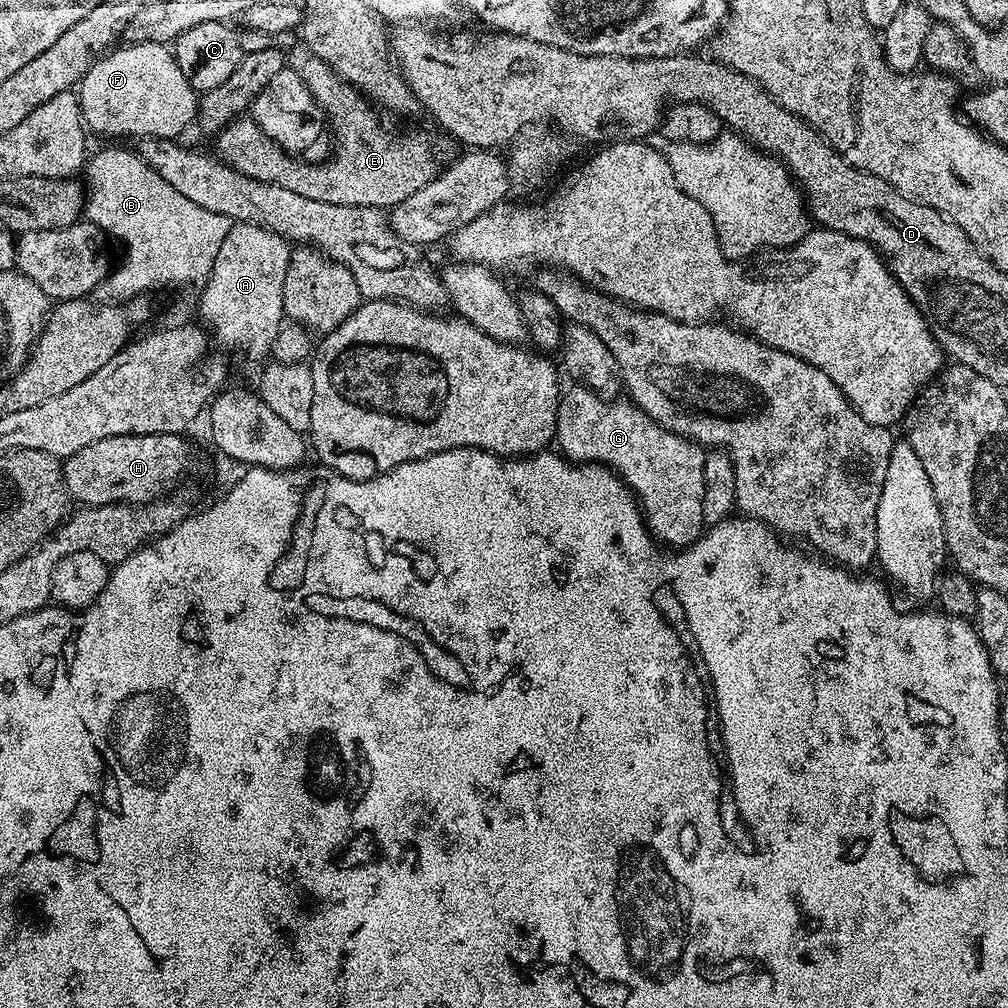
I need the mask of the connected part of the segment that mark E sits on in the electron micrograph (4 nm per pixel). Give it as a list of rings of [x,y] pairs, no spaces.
[[[309,55],[308,60],[298,64],[298,71],[310,94],[320,103],[320,108],[326,114],[330,125],[331,135],[334,137],[334,147],[327,160],[323,162],[305,162],[297,157],[288,155],[278,146],[251,118],[237,118],[229,122],[226,127],[215,133],[215,155],[229,167],[244,176],[254,178],[258,182],[286,186],[286,190],[294,190],[294,194],[302,194],[302,198],[314,198],[314,202],[330,202],[338,206],[366,206],[391,210],[395,204],[410,198],[414,190],[422,190],[424,184],[430,183],[438,174],[436,156],[432,148],[420,136],[404,136],[401,140],[391,140],[384,132],[376,129],[376,116],[372,113],[373,105],[362,95],[360,89],[353,88],[347,80],[341,80],[326,62],[318,57]]]

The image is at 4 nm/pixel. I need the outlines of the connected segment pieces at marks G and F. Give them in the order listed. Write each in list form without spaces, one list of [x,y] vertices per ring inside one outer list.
[[[583,386],[571,387],[563,389],[558,406],[554,440],[557,445],[560,443],[559,451],[573,462],[604,464],[612,469],[636,493],[636,499],[640,501],[646,517],[648,531],[657,541],[676,550],[693,545],[705,527],[702,514],[702,494],[706,482],[705,449],[687,436],[680,436],[669,428],[663,428],[636,403],[627,399],[605,398],[601,393],[591,392]]]
[[[151,42],[118,48],[93,62],[78,85],[85,125],[104,136],[179,137],[179,132],[197,119],[198,93],[192,89],[191,79],[182,74],[173,49]]]

